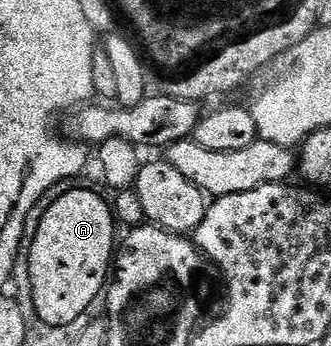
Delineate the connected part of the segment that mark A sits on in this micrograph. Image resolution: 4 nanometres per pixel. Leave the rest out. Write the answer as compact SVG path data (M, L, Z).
M75 188L72 192L68 192L68 196L60 196L60 200L56 200L56 204L52 204L52 208L48 208L48 212L44 212L44 220L40 220L40 229L36 232L36 240L32 240L32 248L30 249L30 268L28 271L28 281L30 283L30 291L32 292L32 301L36 312L40 316L40 320L44 320L50 326L72 326L79 321L81 314L85 315L89 311L90 306L96 299L103 297L104 291L108 286L108 279L112 274L112 263L116 257L116 238L114 242L114 226L116 227L116 219L111 203L106 202L98 194L93 194L90 190L82 190Z

